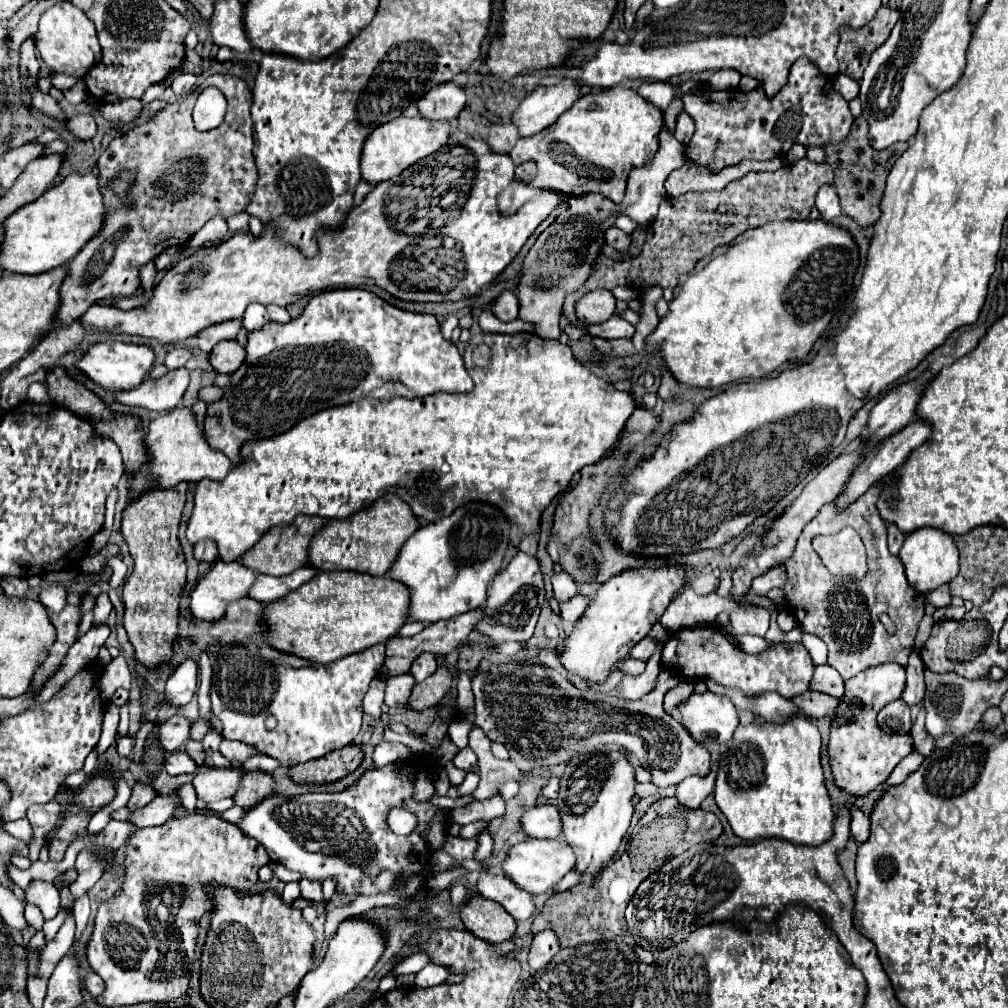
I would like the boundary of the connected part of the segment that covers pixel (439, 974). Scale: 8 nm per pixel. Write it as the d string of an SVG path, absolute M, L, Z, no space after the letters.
M426 964L424 970L420 970L416 974L416 986L418 988L428 988L428 986L438 986L442 982L446 982L446 978L450 976L448 966L440 966L440 964Z

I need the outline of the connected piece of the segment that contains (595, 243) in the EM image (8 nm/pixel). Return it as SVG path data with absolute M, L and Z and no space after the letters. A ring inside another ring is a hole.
M556 218L534 242L522 264L522 276L518 280L520 318L536 324L536 334L542 338L560 338L560 316L564 298L576 292L594 272L594 264L606 244L604 232L612 224L590 224L584 218L562 220Z

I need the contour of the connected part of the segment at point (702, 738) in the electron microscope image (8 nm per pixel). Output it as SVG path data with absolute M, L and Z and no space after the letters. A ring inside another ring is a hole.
M712 692L692 694L678 706L678 720L690 728L690 734L698 742L728 742L740 720L736 706L726 698Z

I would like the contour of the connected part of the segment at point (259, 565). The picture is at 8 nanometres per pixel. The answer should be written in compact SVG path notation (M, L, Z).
M296 516L294 522L288 524L286 528L270 528L268 532L264 532L264 536L254 544L254 548L244 552L244 556L240 560L248 568L254 568L260 574L274 574L274 576L290 574L290 572L306 566L310 542L322 526L324 526L324 520L320 516Z

